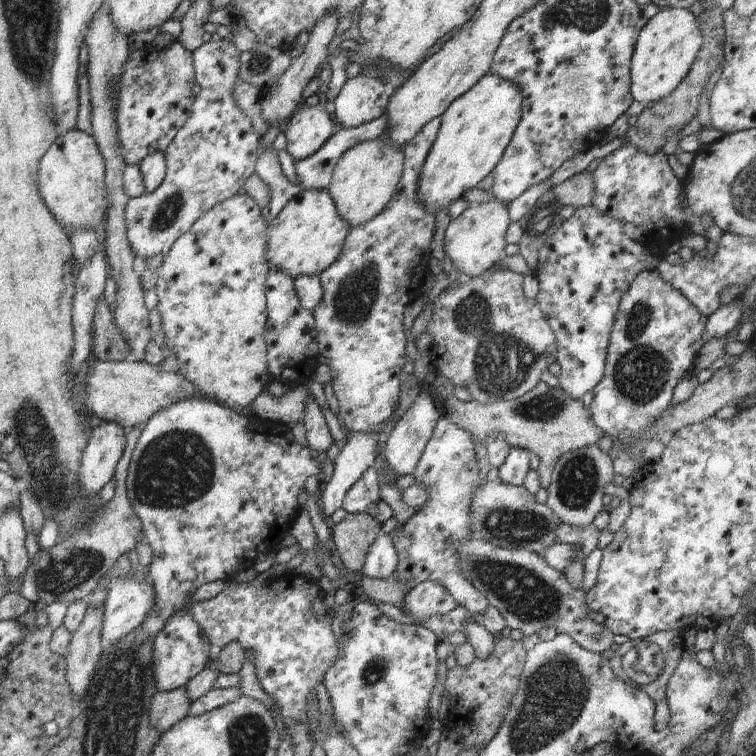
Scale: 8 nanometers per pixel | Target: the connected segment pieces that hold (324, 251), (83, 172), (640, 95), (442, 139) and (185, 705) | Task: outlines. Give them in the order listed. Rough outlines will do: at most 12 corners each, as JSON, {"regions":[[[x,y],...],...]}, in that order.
{"regions":[[[302,189],[267,223],[270,268],[292,280],[340,256],[350,225]],[[70,129],[39,162],[40,196],[70,232],[107,210],[105,162]],[[659,10],[639,32],[631,97],[658,102],[703,45],[695,15]],[[485,74],[441,117],[419,172],[427,213],[502,158],[522,95]],[[184,687],[156,692],[150,726],[165,733],[189,714]]]}

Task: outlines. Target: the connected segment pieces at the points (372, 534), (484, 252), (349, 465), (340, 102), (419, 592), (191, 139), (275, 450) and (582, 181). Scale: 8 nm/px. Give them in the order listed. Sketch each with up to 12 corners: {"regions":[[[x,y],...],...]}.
{"regions":[[[348,513],[331,528],[352,577],[362,572],[380,523]],[[507,203],[472,204],[445,231],[443,248],[464,277],[502,258]],[[394,428],[349,434],[318,498],[327,519],[370,467]],[[366,75],[333,100],[335,122],[353,129],[380,118],[395,89]],[[444,585],[410,588],[399,609],[414,623],[458,606]],[[193,52],[190,118],[153,193],[130,198],[135,256],[179,236],[254,174],[261,138],[234,98],[240,52]],[[208,398],[158,411],[126,494],[154,641],[281,547],[310,448]],[[584,170],[552,189],[558,202],[591,204],[593,174]]]}

